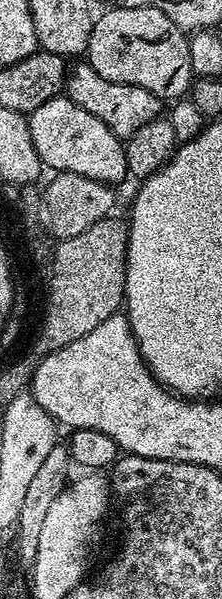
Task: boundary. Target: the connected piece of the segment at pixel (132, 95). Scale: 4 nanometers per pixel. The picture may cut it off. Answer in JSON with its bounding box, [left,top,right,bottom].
[67,61,163,141]

